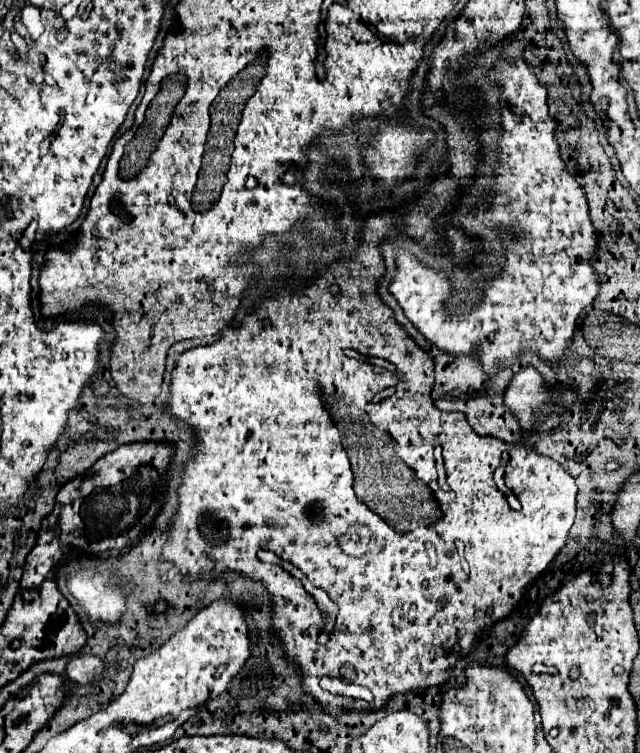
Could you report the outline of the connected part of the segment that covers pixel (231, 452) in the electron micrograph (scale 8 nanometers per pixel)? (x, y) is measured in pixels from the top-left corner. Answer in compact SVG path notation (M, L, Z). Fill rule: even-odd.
M370 217L370 221L364 225L364 233L362 233L362 245L358 249L356 259L344 259L334 263L332 267L328 267L322 277L318 277L314 283L310 283L308 287L292 293L288 289L280 291L274 299L266 301L264 305L258 307L258 311L254 311L252 315L246 315L244 321L238 327L232 329L224 329L222 337L216 341L216 345L206 345L206 347L194 347L184 351L178 361L176 367L172 371L172 401L170 401L170 413L182 421L186 421L192 429L196 429L198 439L200 439L200 449L196 453L196 457L186 465L184 469L184 479L182 485L178 489L180 495L180 507L178 513L172 521L172 533L168 537L168 541L162 547L162 559L172 561L184 575L188 575L190 579L196 579L200 573L208 573L214 565L222 565L222 569L232 569L232 571L242 571L246 575L250 575L252 571L252 559L256 555L258 549L268 549L274 551L276 555L280 555L284 561L290 561L294 565L298 565L308 579L322 587L330 599L338 605L338 615L336 615L336 625L334 631L330 633L326 645L320 645L318 637L324 631L324 621L274 621L274 629L278 633L278 637L284 643L284 651L286 655L292 653L292 659L304 669L304 671L312 671L312 667L316 665L316 677L322 675L330 675L330 677L338 677L340 669L344 665L352 665L356 671L354 683L368 687L374 693L374 701L372 701L372 709L382 707L390 693L408 693L408 691L418 691L418 689L426 689L426 687L438 687L444 681L448 681L448 673L446 669L454 663L454 659L462 653L466 655L476 639L476 633L480 629L484 629L486 625L494 623L496 619L502 619L506 615L510 615L510 611L514 609L514 605L520 601L522 597L522 589L534 579L538 577L548 563L558 555L558 551L566 545L566 537L568 531L574 523L574 515L576 515L576 483L574 479L564 471L564 467L560 463L556 463L554 459L540 455L534 447L530 447L526 443L524 437L530 437L534 427L538 427L542 421L546 421L552 415L558 415L560 411L566 413L576 401L578 401L578 389L576 387L566 387L562 391L556 393L556 399L562 399L558 403L550 401L554 395L554 387L548 387L544 377L532 367L524 367L522 371L518 371L510 385L504 391L504 404L512 409L512 413L518 417L520 423L520 435L522 441L520 443L506 443L498 437L480 437L472 431L472 427L468 425L468 421L464 421L462 413L444 413L440 409L436 409L436 405L430 399L430 387L434 385L434 359L428 351L424 351L422 347L418 347L414 343L412 337L396 337L396 319L392 309L380 299L378 295L378 281L382 279L382 275L386 273L384 267L384 259L378 253L378 221L376 217ZM324 389L334 389L342 395L346 395L354 409L364 413L368 423L384 433L388 433L394 441L394 447L398 449L398 457L414 469L414 473L426 481L430 485L430 489L434 491L434 497L440 503L440 509L444 511L444 519L438 521L432 527L424 527L418 531L410 531L400 535L398 531L391 528L380 516L372 512L366 505L362 505L362 501L356 497L352 483L354 483L354 473L350 469L350 461L346 455L346 449L342 445L342 433L336 425L336 421L332 419L330 409L326 407L324 399L322 399L322 391ZM502 451L508 451L510 459L506 463L506 473L504 473L504 481L506 485L514 491L514 495L520 499L522 509L514 511L510 509L506 495L502 491L498 491L496 483L494 483L494 471L496 467L502 463ZM442 463L444 473L446 473L446 487L438 485L438 465ZM360 527L368 527L368 533L372 533L368 539L362 537L360 539Z

